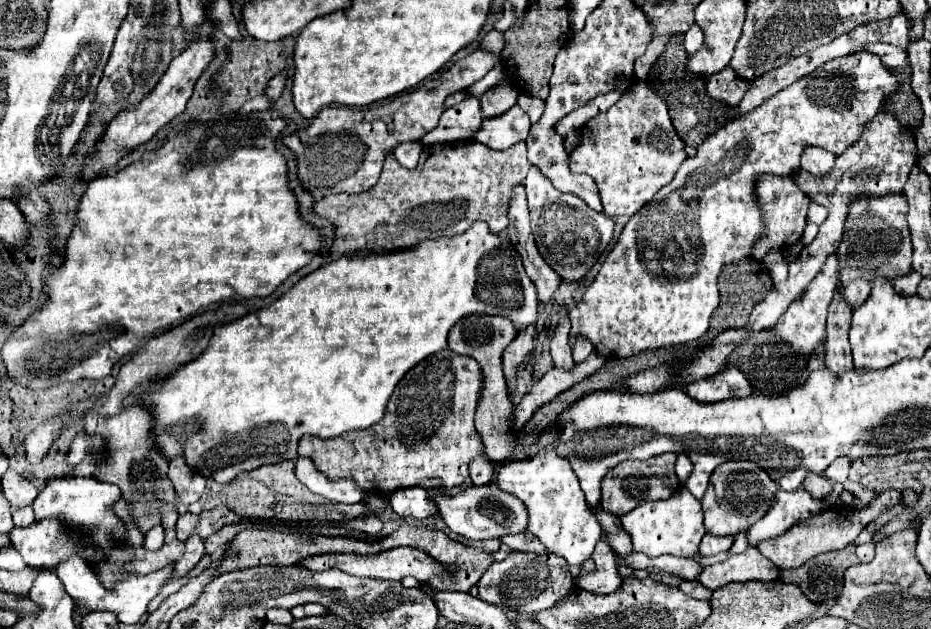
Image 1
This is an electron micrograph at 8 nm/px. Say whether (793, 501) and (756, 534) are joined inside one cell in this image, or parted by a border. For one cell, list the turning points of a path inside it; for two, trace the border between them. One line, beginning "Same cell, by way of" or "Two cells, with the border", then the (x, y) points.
Same cell, by way of (785, 525)

